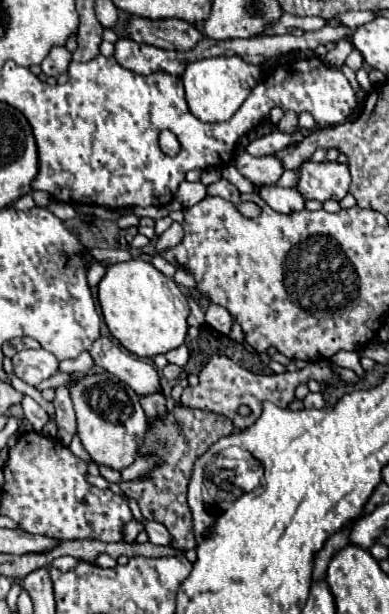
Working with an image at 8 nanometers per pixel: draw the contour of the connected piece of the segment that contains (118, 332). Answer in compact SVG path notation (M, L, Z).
M133 258L127 262L117 262L107 266L105 276L99 280L97 296L101 312L109 332L125 346L131 354L139 358L153 358L157 354L167 354L179 348L187 336L187 298L179 286L161 274L151 262Z

